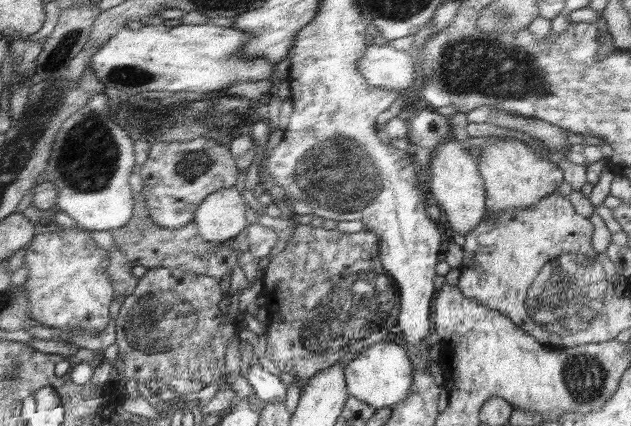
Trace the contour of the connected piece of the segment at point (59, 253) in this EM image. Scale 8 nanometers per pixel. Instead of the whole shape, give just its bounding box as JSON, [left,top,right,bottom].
[23,226,115,333]

